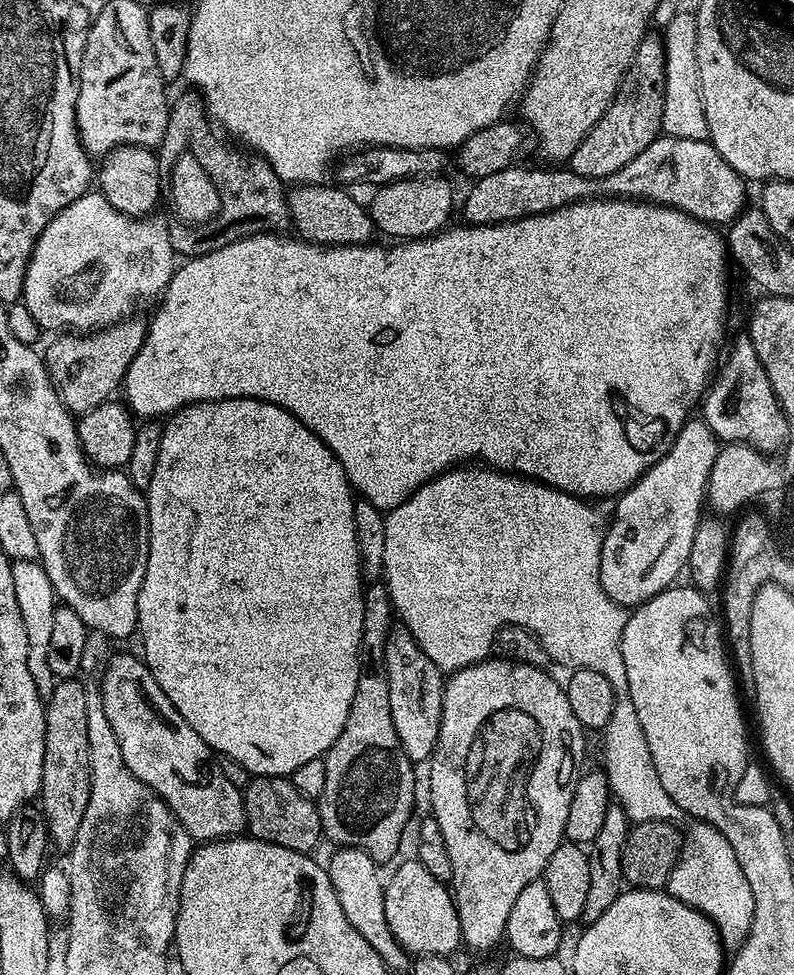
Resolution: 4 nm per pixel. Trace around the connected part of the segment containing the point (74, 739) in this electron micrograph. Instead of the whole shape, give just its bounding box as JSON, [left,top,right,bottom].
[38,679,90,850]

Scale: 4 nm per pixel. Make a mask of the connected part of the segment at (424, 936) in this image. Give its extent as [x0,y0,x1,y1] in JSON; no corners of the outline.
[384,858,461,957]

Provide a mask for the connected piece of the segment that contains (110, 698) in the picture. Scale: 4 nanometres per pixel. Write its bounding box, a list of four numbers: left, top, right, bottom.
[98,652,246,841]

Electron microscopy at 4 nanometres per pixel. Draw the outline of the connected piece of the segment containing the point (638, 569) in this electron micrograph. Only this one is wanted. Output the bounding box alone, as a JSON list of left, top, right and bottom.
[600,418,721,610]

